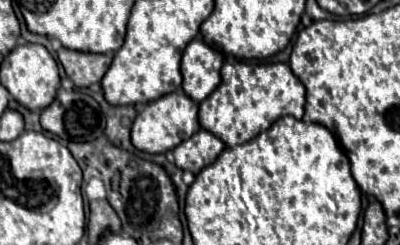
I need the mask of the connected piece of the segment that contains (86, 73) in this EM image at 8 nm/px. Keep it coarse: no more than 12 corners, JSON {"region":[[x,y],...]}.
{"region":[[62,47],[58,59],[76,87],[104,77],[112,53]]}

